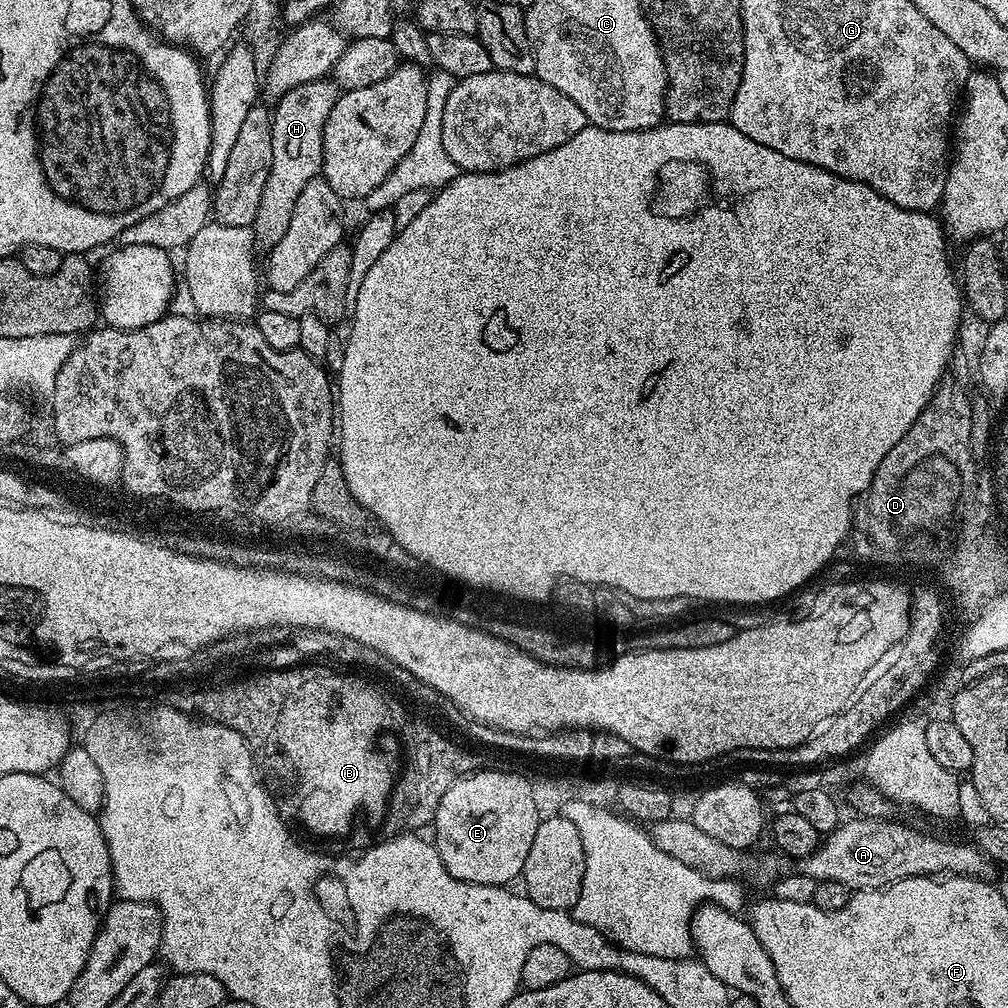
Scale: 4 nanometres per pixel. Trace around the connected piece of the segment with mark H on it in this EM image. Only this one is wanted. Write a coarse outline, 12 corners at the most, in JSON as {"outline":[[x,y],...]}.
{"outline":[[302,82],[275,101],[274,158],[255,247],[278,246],[298,194],[324,168],[341,89]]}

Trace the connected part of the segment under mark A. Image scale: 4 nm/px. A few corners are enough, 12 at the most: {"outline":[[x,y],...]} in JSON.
{"outline":[[896,818],[845,819],[798,871],[853,890],[991,881],[994,861]]}

